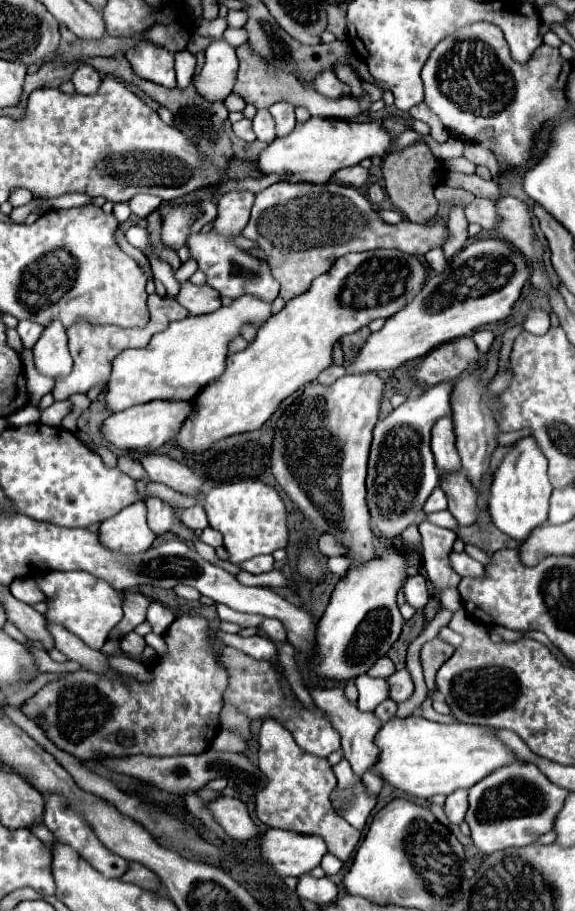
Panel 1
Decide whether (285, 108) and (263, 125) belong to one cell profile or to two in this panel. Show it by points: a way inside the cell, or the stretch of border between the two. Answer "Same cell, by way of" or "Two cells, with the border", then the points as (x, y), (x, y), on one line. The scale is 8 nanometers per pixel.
Two cells, with the border (269, 108), (269, 112), (272, 114), (273, 120), (275, 121), (275, 130), (277, 133), (275, 140)

